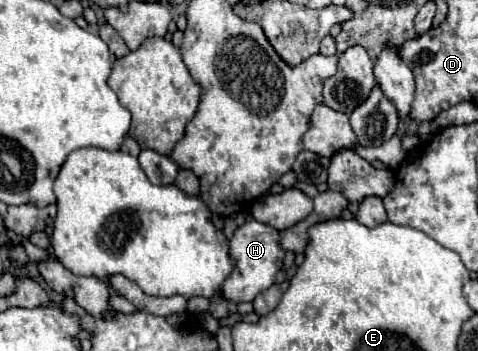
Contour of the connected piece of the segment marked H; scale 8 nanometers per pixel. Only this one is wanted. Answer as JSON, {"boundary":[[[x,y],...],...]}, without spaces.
{"boundary":[[[255,219],[243,223],[235,229],[233,239],[229,241],[229,257],[233,259],[233,271],[229,273],[227,281],[221,285],[221,293],[227,301],[241,303],[253,301],[261,291],[267,291],[275,283],[275,275],[283,265],[283,249],[279,247],[279,231],[259,223]]]}

